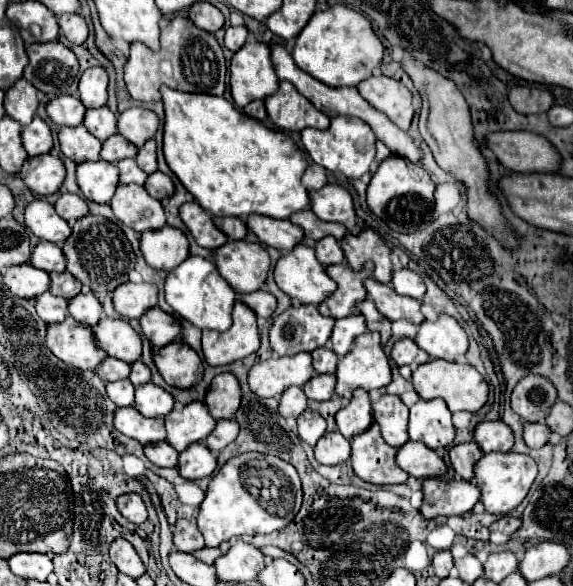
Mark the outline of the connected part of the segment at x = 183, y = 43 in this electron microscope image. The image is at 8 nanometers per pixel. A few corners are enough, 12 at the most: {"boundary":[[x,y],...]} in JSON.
{"boundary":[[175,16],[161,50],[133,42],[129,94],[159,86],[223,96],[225,58],[211,32]]}

